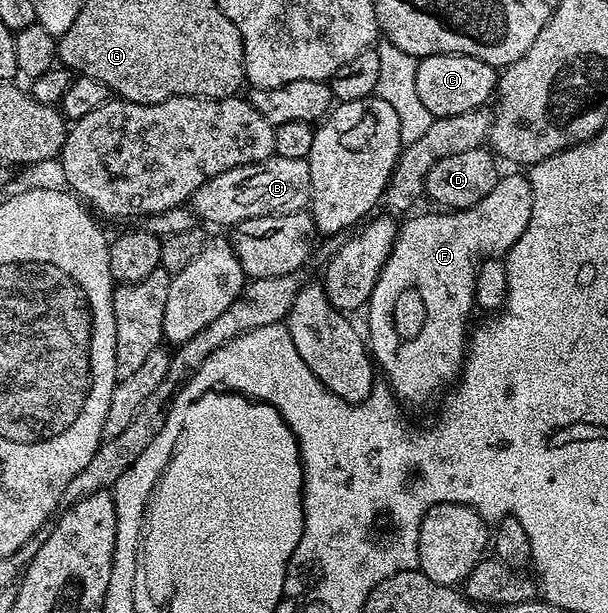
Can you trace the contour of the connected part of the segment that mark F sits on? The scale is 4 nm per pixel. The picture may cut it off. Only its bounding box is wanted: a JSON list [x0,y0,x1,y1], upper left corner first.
[367,174,533,404]

